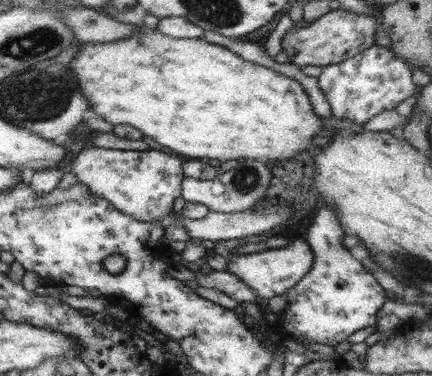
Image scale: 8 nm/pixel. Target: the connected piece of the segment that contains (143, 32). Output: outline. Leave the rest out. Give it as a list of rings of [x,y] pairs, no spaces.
[[[139,26],[139,29],[133,35],[133,38],[126,38],[117,42],[81,44],[82,48],[77,58],[66,66],[66,69],[70,69],[70,73],[76,79],[81,92],[83,92],[83,96],[86,97],[86,101],[91,103],[91,109],[97,113],[97,116],[107,122],[113,125],[131,125],[135,129],[139,129],[143,135],[151,137],[159,145],[169,147],[169,149],[176,151],[182,156],[186,155],[194,160],[202,161],[219,159],[221,162],[229,161],[229,159],[257,159],[257,161],[291,159],[293,155],[311,149],[311,143],[313,143],[315,135],[319,131],[323,131],[322,117],[319,117],[315,113],[313,105],[309,100],[309,95],[305,92],[305,89],[303,89],[299,81],[275,73],[275,71],[267,67],[245,61],[245,59],[232,53],[229,49],[203,41],[202,38],[189,40],[176,39],[165,35],[165,33],[161,33],[158,27],[151,28],[146,26]]]

